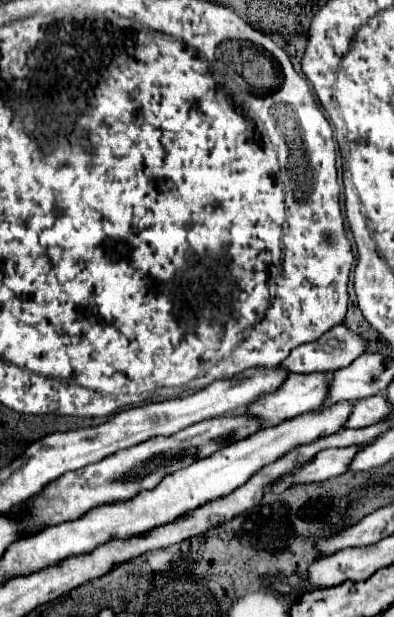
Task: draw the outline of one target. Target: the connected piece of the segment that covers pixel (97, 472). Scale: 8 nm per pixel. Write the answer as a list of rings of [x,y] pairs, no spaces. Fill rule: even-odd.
[[[220,415],[202,423],[194,423],[176,435],[170,437],[156,437],[148,439],[136,447],[128,447],[124,451],[118,451],[116,455],[110,455],[108,459],[102,459],[100,463],[92,463],[84,467],[82,471],[66,473],[60,479],[48,483],[36,497],[28,501],[26,509],[26,525],[34,527],[48,527],[48,525],[58,525],[64,521],[78,519],[86,511],[114,503],[114,501],[124,501],[134,497],[142,489],[152,489],[164,475],[170,475],[172,471],[188,467],[188,463],[194,463],[196,459],[208,457],[220,447],[228,447],[230,443],[236,443],[240,439],[246,439],[254,435],[260,429],[260,421],[256,417],[248,415]]]

